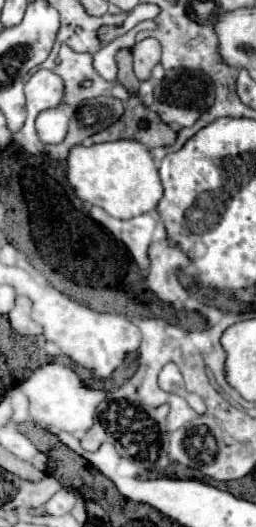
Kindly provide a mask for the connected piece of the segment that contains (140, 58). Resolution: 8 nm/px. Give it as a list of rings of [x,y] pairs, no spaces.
[[[147,38],[147,40],[133,46],[135,76],[141,82],[151,78],[151,72],[153,72],[155,64],[159,64],[159,60],[161,60],[161,48],[159,48],[159,42],[155,38]]]

